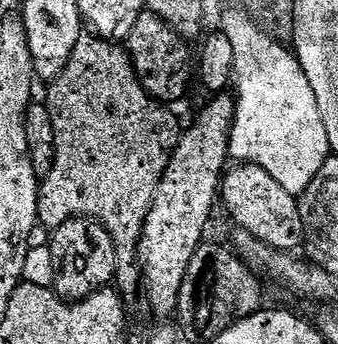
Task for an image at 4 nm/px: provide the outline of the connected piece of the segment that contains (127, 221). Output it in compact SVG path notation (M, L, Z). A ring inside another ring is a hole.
M85 35L77 43L67 69L50 82L45 98L53 119L51 132L55 134L55 161L42 178L39 187L39 225L47 231L60 229L75 217L90 217L105 227L115 248L115 280L118 292L140 292L141 268L139 244L146 217L153 207L154 193L179 143L181 126L166 104L150 97L143 82L135 74L131 55L122 44Z

